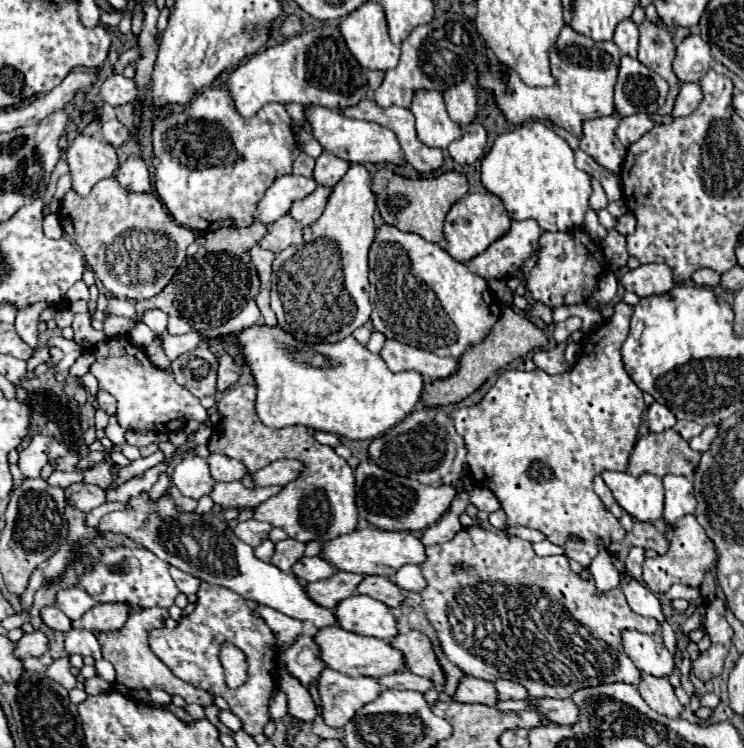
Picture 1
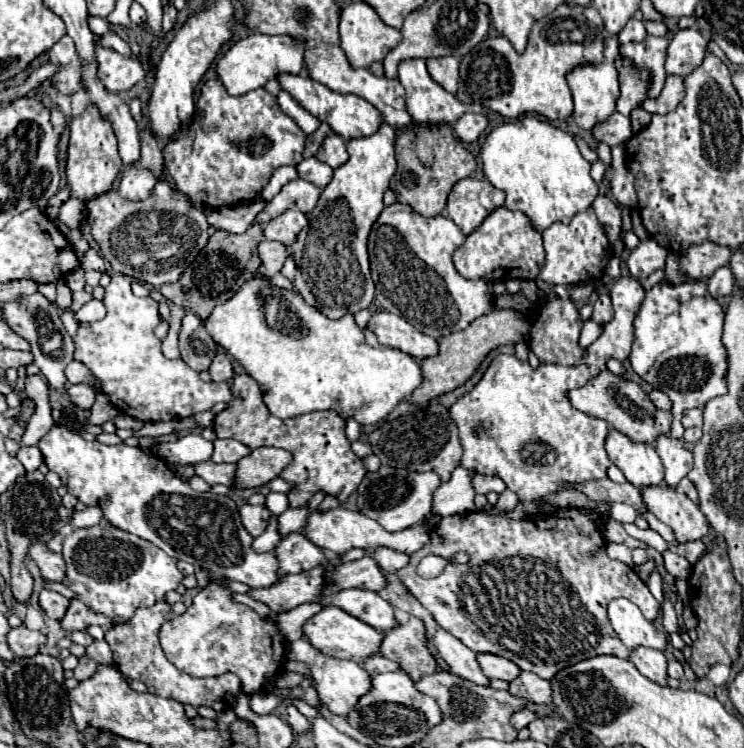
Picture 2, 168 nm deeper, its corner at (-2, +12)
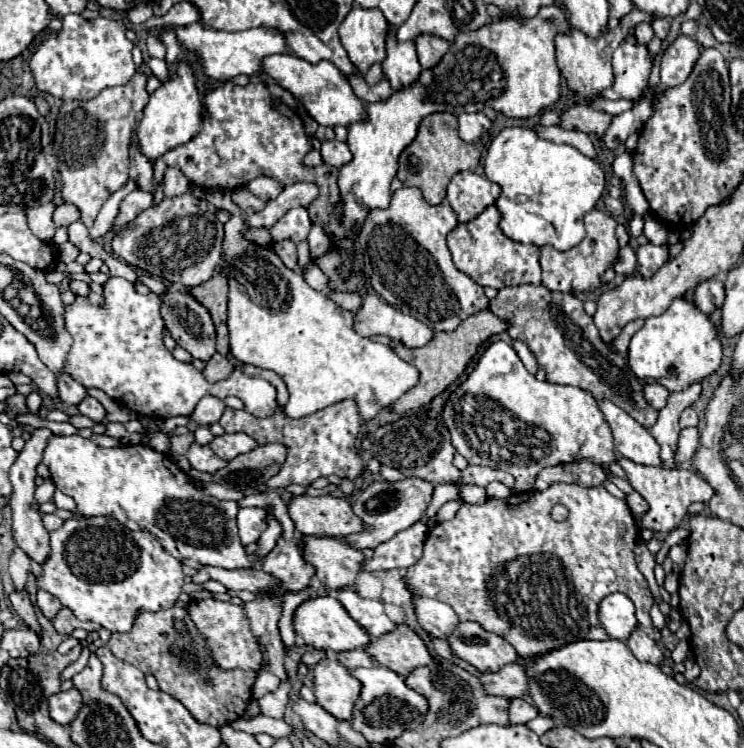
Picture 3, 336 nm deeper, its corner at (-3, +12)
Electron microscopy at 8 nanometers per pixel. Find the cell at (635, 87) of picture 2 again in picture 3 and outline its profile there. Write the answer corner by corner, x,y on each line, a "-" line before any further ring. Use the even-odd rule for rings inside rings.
605,98
595,100
595,104
591,104
591,106
593,106
593,108
603,108
603,112
611,112
613,116
617,116
617,114
621,114
621,112
633,108
631,102
625,102
625,100
613,100
613,102
609,102
609,100
605,100

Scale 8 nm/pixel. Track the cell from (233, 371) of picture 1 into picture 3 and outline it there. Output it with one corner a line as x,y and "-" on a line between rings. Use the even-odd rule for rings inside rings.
217,352
217,354
207,362
207,366
205,366
205,370
203,370
203,376
205,376
209,382
219,382
219,380
225,380
227,376
231,376
231,372
233,372
233,364
229,362
229,358

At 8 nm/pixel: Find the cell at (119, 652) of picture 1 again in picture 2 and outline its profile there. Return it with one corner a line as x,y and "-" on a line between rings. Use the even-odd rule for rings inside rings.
156,602
150,608
138,608
136,614
132,616
132,620
128,620
126,624
112,626
106,632
106,642
110,644
114,664
132,680
144,682
148,686
148,690
156,696
172,698
172,700
178,700
182,704
192,704
194,708
210,706
216,712
222,712
226,708
230,710
236,702
236,696
242,692
242,684
240,684
238,676
228,672
228,674
222,674
216,678
194,678
194,676
178,670
164,656
164,650
162,650
160,640
158,640
158,632
160,632
160,626
174,616
176,614
172,612
168,602

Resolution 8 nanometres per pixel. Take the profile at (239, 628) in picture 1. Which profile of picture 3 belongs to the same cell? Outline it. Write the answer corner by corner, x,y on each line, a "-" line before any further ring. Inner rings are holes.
207,598
199,602
189,602
187,606
189,618
193,620
197,632
205,640
211,660
223,670
259,670
263,666
263,654
259,646
259,638
251,632
247,614
243,606
233,606
231,602

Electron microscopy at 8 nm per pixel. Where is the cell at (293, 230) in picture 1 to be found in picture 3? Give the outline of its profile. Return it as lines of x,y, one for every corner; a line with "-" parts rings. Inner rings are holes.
291,208
281,220
277,220
271,226
271,238
275,242
279,240
293,240
295,244
303,242
309,234
311,228
311,218
305,208

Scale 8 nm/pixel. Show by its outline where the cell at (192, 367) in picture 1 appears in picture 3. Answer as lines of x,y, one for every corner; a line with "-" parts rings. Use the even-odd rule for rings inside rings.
181,290
167,292
161,302
165,328
175,342
193,358
207,362
215,354
215,326
207,308

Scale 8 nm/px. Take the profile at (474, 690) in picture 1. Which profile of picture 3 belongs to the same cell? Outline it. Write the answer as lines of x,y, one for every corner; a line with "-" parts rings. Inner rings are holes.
413,598
415,600
415,610
417,610
417,620
421,628
433,636
449,642
453,636
459,618
455,616
453,608
439,602
439,600
423,600
423,598

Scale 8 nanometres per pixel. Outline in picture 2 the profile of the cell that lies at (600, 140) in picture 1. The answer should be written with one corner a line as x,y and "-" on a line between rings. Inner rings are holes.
606,30
602,34
606,38
604,60
598,64
578,64
578,68
572,68
566,76
570,92
572,92
572,100
574,100
574,120
584,130
590,130
594,124
606,120
614,112
616,100
620,96
618,70
614,66
614,58
618,56
618,36
610,34

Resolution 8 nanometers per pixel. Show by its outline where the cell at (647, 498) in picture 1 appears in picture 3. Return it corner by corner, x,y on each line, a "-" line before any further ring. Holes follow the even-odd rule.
603,400
599,408
603,410
607,424
611,426
615,448
623,458
637,464
661,466
659,444
655,442
647,428
643,428
639,422
635,422
629,414
625,414
609,400

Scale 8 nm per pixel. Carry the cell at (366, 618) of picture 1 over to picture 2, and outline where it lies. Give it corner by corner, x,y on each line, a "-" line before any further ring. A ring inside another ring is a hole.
348,588
330,596
330,602
380,632
386,632
398,626
394,618
394,608
386,600
382,600
376,592

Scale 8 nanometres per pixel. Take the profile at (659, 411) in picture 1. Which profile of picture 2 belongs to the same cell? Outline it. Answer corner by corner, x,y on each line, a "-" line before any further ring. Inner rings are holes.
652,390
652,392
650,392
650,400
652,400
654,406
660,408
660,410
670,410
670,408
672,408
670,398
668,398
664,392
660,392
660,390

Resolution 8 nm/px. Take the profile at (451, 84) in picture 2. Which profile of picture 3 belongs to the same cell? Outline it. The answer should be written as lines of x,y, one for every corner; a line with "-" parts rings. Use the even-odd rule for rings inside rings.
419,36
419,40
415,40
415,44
417,44
419,62
425,70
437,66
449,50
449,42
439,40
437,36

